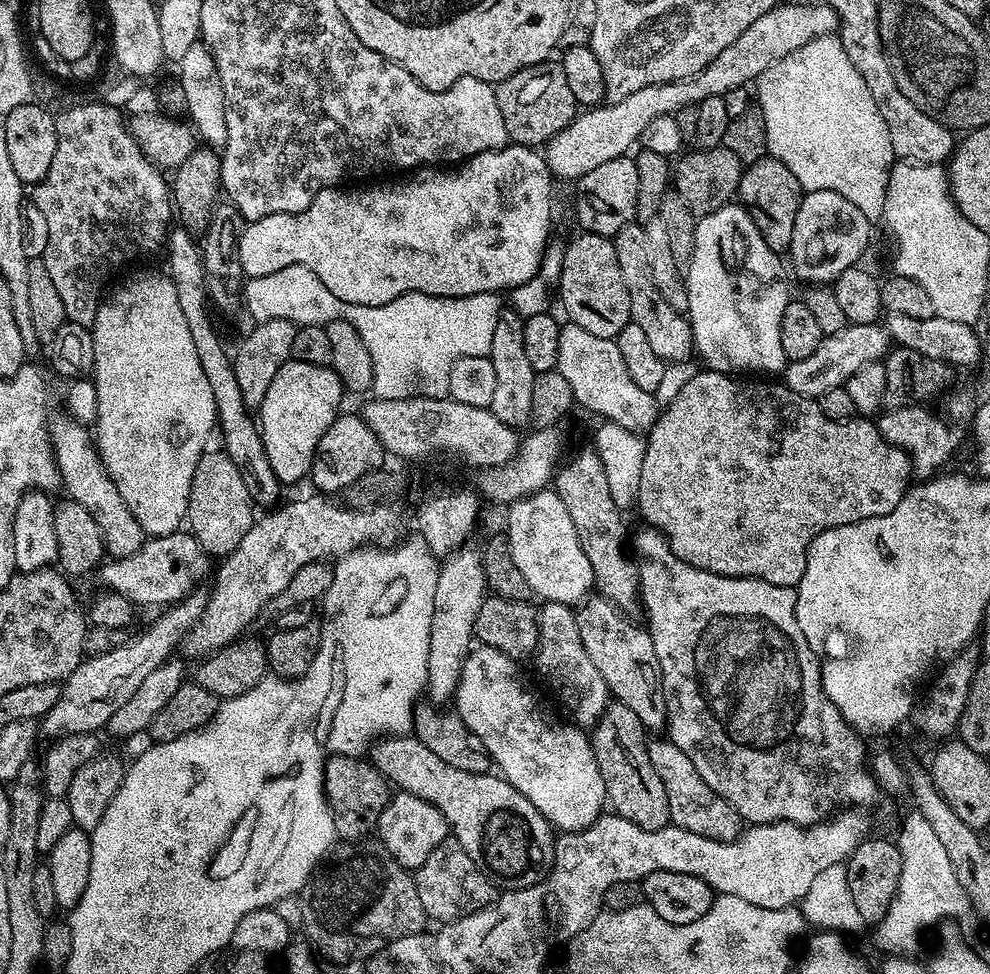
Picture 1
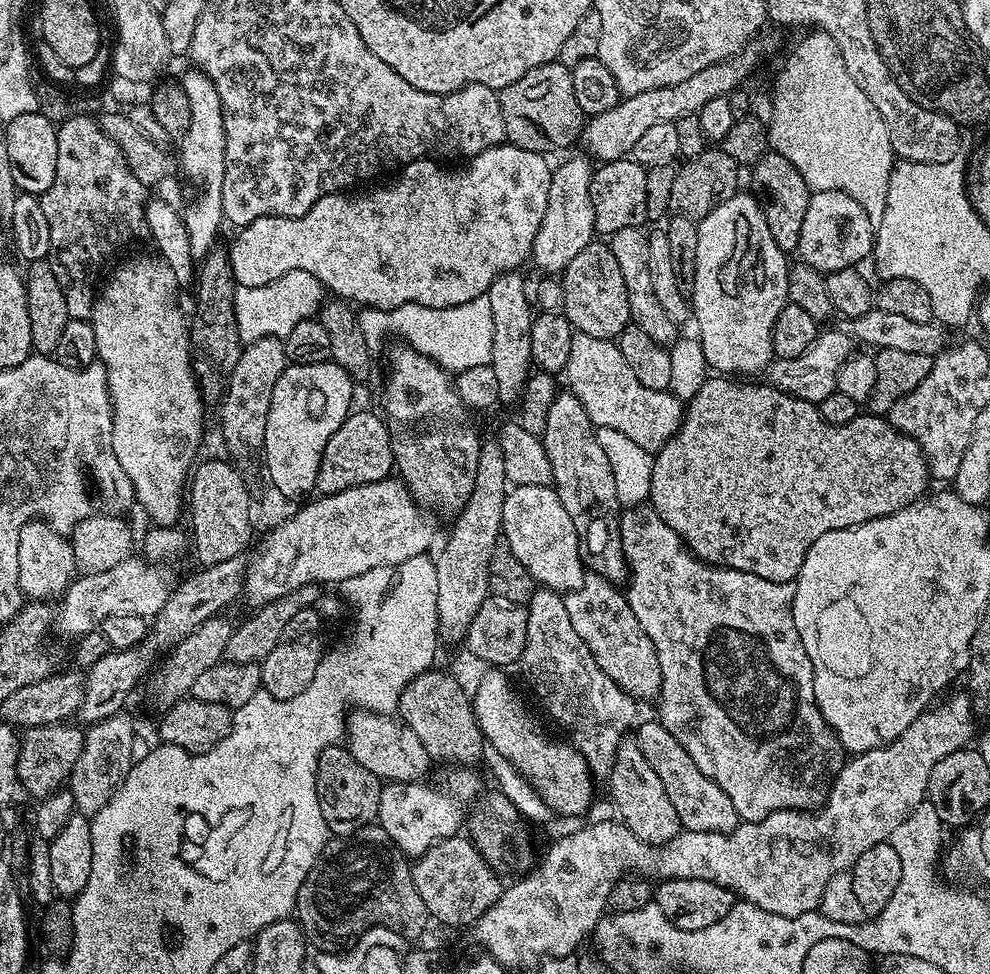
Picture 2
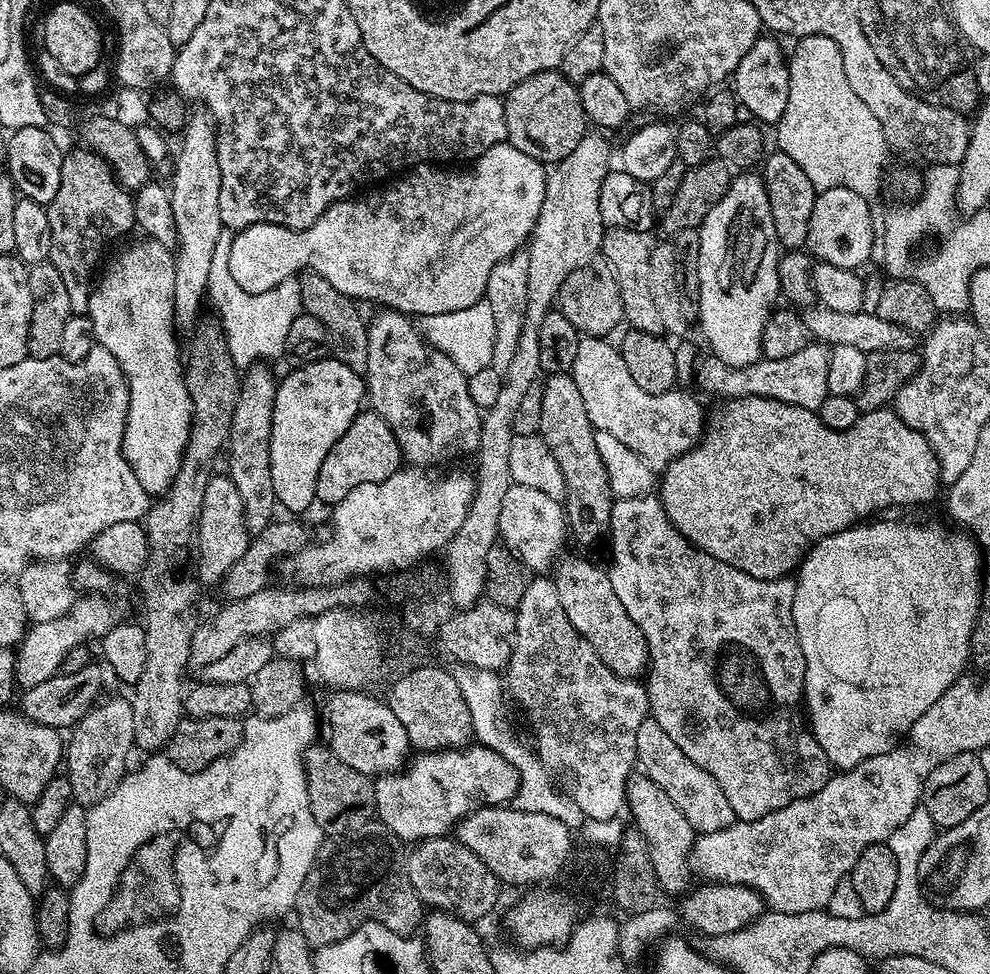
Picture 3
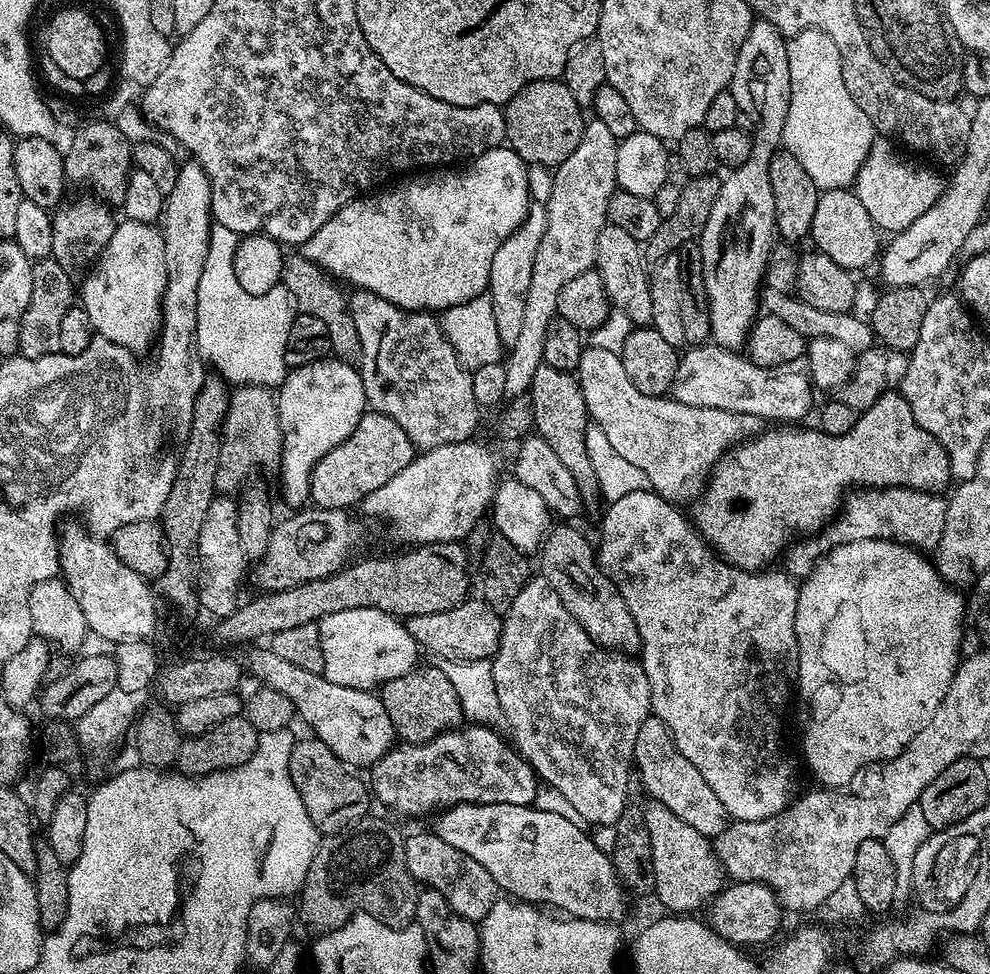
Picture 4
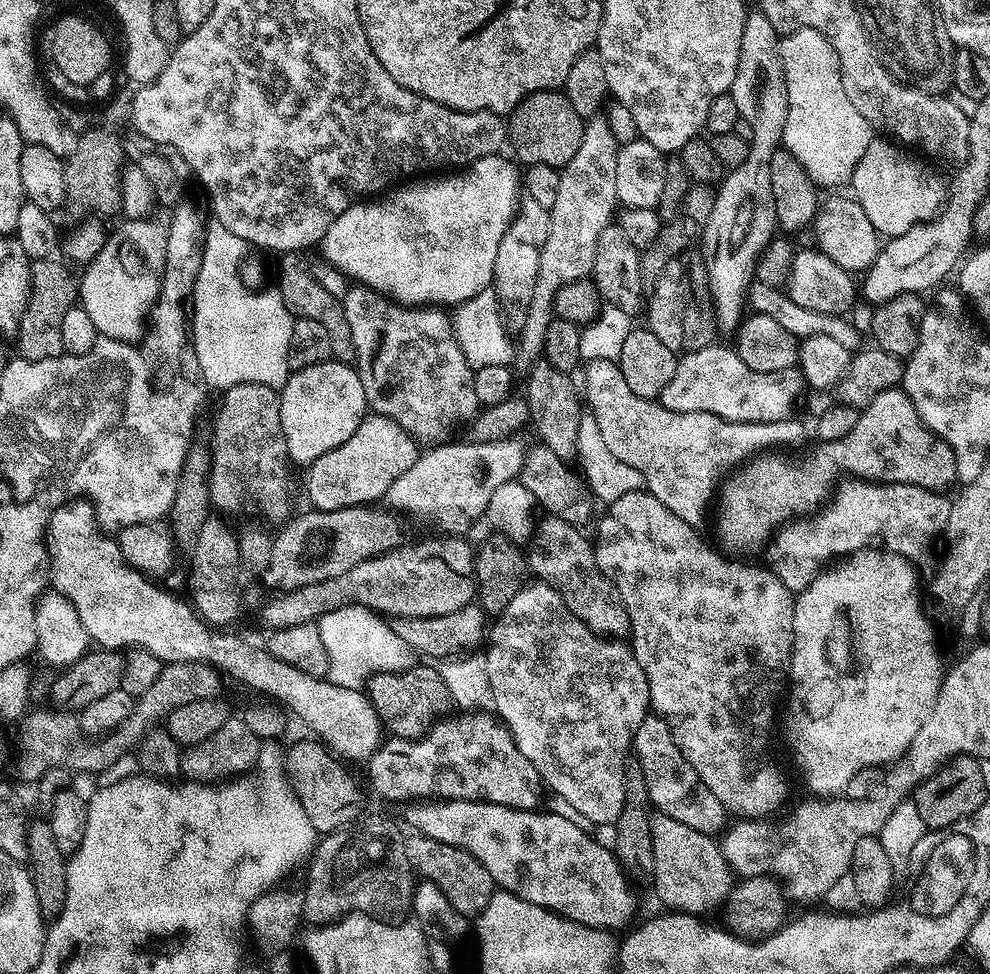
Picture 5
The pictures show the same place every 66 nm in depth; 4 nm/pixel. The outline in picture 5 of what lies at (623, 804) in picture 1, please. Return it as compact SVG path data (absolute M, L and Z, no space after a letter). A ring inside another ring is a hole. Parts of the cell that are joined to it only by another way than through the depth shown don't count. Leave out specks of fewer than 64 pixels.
M663 814L653 815L654 870L650 883L656 887L656 896L665 909L704 918L709 915L707 912L729 903L734 892L734 873L726 862L723 847L706 832L690 830L690 826L682 826L682 822Z

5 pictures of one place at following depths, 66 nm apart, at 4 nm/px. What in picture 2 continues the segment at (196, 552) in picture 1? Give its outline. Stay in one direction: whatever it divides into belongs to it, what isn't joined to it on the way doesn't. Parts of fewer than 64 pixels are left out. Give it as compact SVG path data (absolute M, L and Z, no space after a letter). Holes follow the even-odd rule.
M139 559L118 562L118 566L102 570L98 574L77 575L59 601L60 608L58 604L58 615L54 620L58 632L60 628L64 636L84 636L87 632L97 631L110 615L155 618L172 597L174 584L173 581L168 581L168 572L164 566L149 566L143 559Z

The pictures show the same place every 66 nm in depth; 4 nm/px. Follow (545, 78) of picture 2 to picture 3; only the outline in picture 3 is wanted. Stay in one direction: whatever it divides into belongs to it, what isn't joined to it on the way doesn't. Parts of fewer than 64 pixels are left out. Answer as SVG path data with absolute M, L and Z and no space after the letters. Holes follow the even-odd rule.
M560 71L539 72L514 86L503 97L506 110L507 143L522 154L540 161L545 166L554 166L570 150L578 147L578 142L589 131L590 125L582 110L582 98L577 85L566 79Z

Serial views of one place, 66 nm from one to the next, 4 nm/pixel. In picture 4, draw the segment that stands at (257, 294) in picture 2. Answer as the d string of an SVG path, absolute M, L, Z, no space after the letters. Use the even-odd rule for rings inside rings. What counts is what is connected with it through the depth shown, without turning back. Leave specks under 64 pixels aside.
M216 224L213 227L212 234L210 236L210 246L208 247L208 253L206 254L206 266L202 268L202 282L198 282L198 322L196 323L196 349L200 352L200 359L205 362L211 362L213 360L216 363L216 368L221 377L229 385L239 386L242 384L262 384L265 386L279 386L284 383L284 377L286 375L286 365L284 363L284 355L286 354L286 334L290 334L290 326L292 325L292 317L294 315L294 305L285 289L277 286L272 288L266 294L261 296L255 296L254 294L246 294L246 290L242 290L242 286L238 286L236 281L236 275L232 269L232 253L234 251L233 241L228 241L230 234L226 230L226 226Z

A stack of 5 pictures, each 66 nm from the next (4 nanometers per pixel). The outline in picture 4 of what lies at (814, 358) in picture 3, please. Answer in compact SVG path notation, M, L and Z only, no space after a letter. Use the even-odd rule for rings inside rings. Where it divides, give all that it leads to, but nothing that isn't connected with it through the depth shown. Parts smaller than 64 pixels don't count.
M701 342L689 347L681 355L670 396L671 399L682 402L686 406L717 408L745 418L757 416L760 420L776 420L772 422L800 422L803 421L800 419L812 408L812 392L814 393L814 385L812 376L808 372L807 359L782 362L782 366L758 366L739 351L723 348L721 344L715 342Z

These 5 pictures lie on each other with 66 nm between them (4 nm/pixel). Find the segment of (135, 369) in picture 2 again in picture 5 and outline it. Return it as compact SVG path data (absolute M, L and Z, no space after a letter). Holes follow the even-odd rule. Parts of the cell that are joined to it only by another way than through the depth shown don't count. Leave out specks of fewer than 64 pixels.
M155 219L123 221L124 225L105 242L95 249L88 269L78 280L78 304L90 314L94 326L100 331L101 337L109 340L126 340L136 342L143 337L149 312L160 293L162 274L166 266L166 238L167 227L163 223L155 224Z

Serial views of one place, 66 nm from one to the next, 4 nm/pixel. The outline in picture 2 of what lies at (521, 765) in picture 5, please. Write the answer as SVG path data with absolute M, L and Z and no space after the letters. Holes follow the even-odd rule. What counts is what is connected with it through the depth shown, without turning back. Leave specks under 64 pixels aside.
M460 766L449 772L452 773L445 778L441 788L419 780L388 782L381 787L376 815L378 826L386 830L396 849L405 857L415 858L426 854L430 846L457 835L465 827L466 813L482 792L480 776L468 766Z

